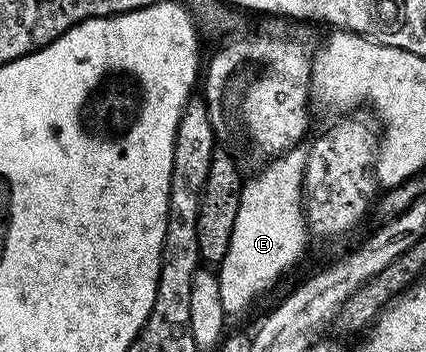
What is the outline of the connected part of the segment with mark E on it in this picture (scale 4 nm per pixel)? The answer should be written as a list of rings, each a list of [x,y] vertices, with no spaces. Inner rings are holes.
[[[289,149],[274,161],[261,166],[254,178],[242,186],[240,211],[228,243],[228,255],[217,266],[220,303],[228,315],[242,313],[257,297],[262,297],[294,264],[306,249],[308,230],[302,204],[302,180],[307,150]]]

